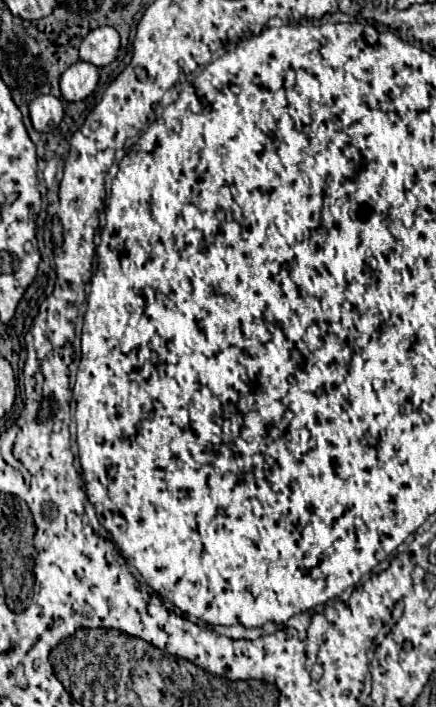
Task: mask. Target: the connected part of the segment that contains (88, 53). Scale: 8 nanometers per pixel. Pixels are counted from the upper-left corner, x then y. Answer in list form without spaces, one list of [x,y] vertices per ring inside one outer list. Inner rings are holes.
[[[98,27],[92,29],[80,45],[80,59],[88,61],[96,67],[104,67],[114,61],[118,55],[120,37],[114,27]]]

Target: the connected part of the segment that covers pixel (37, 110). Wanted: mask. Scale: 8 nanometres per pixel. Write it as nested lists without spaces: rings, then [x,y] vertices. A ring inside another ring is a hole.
[[[40,95],[36,97],[30,105],[30,121],[34,125],[36,131],[44,133],[44,131],[52,131],[52,123],[54,129],[60,125],[62,117],[64,117],[64,107],[60,103],[60,99],[56,99],[54,95]]]

